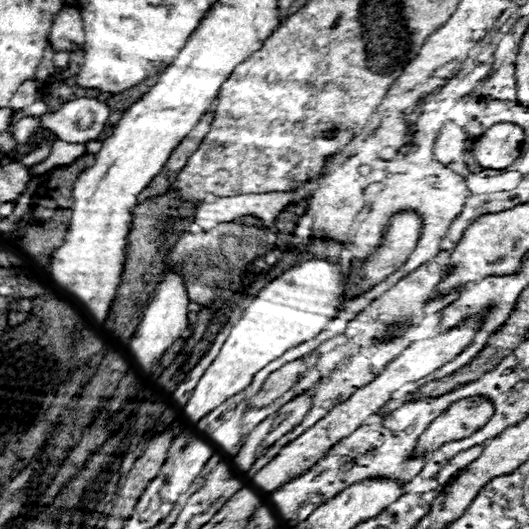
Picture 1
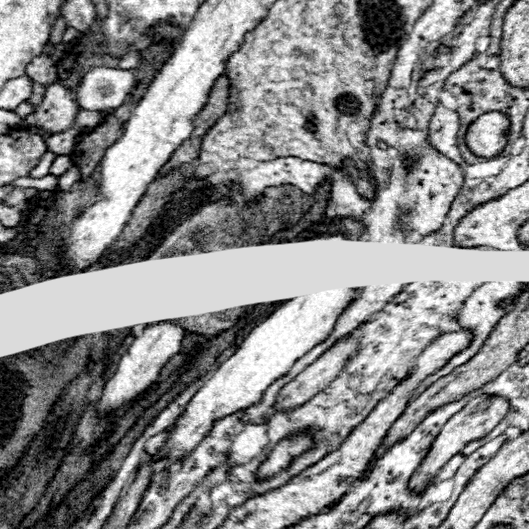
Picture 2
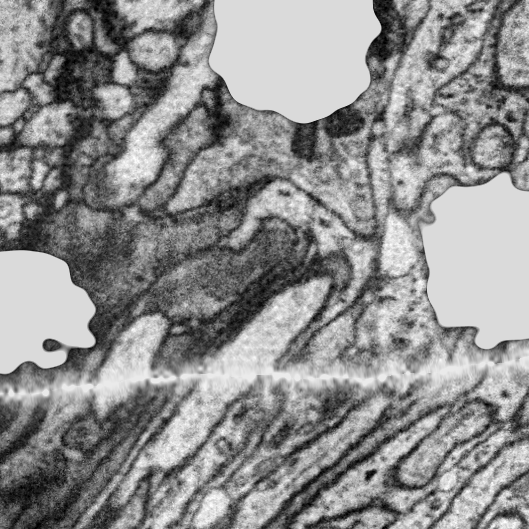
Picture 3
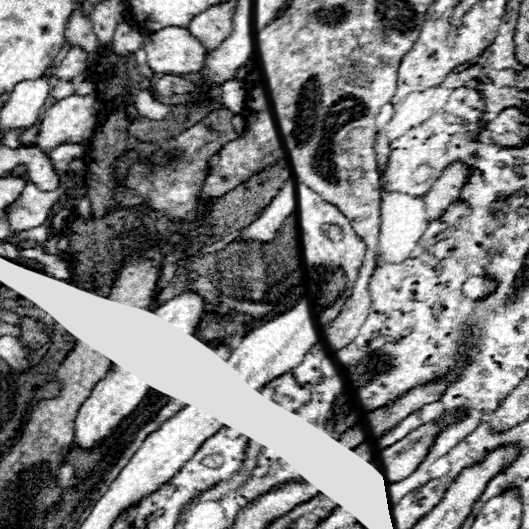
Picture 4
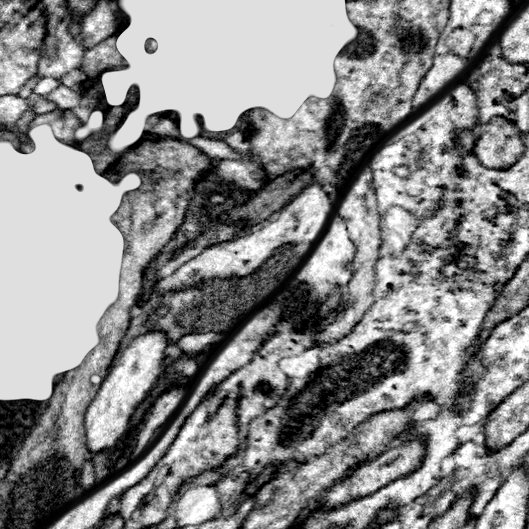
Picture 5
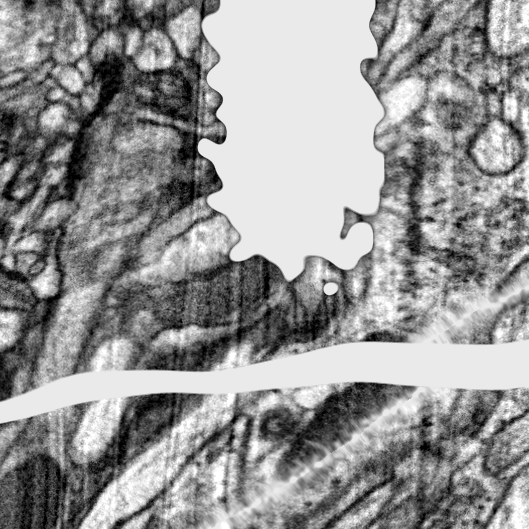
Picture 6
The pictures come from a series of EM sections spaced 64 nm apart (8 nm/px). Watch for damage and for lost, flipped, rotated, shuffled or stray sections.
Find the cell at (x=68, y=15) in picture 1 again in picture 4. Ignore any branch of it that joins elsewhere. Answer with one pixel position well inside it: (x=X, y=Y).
(x=106, y=18)

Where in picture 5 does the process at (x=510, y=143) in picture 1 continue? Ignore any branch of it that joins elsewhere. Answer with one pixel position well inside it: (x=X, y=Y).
(x=500, y=145)

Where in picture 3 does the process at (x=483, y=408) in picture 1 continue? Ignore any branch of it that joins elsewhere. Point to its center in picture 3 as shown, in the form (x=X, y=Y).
(x=416, y=471)

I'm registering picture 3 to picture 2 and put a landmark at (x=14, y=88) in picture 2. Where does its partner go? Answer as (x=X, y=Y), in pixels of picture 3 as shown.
(x=11, y=102)

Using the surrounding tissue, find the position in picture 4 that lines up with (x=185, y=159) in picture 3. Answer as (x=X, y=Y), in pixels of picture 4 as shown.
(x=210, y=153)

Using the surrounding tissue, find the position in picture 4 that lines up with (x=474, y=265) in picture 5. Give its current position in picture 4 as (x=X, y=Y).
(x=478, y=255)

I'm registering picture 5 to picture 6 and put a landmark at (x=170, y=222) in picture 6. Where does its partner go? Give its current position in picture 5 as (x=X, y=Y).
(x=186, y=242)

